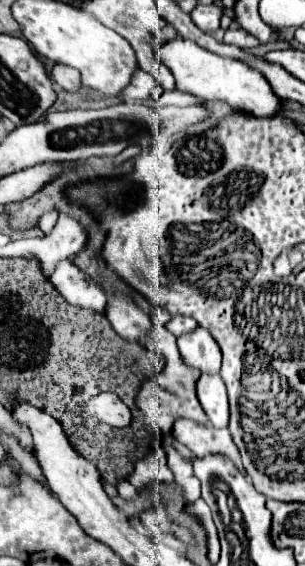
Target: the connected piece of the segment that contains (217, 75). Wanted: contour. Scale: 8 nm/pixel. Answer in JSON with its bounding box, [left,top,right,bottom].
[156,33,280,117]

